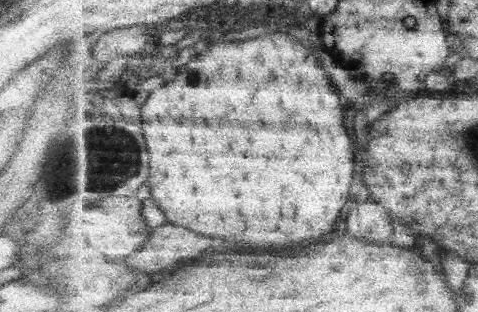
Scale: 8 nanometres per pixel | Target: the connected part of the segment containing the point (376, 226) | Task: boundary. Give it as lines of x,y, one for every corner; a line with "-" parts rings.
367,201
365,205
351,211
349,217
349,235
359,239
367,239
369,243
385,243
393,235
393,221
389,213
375,201

